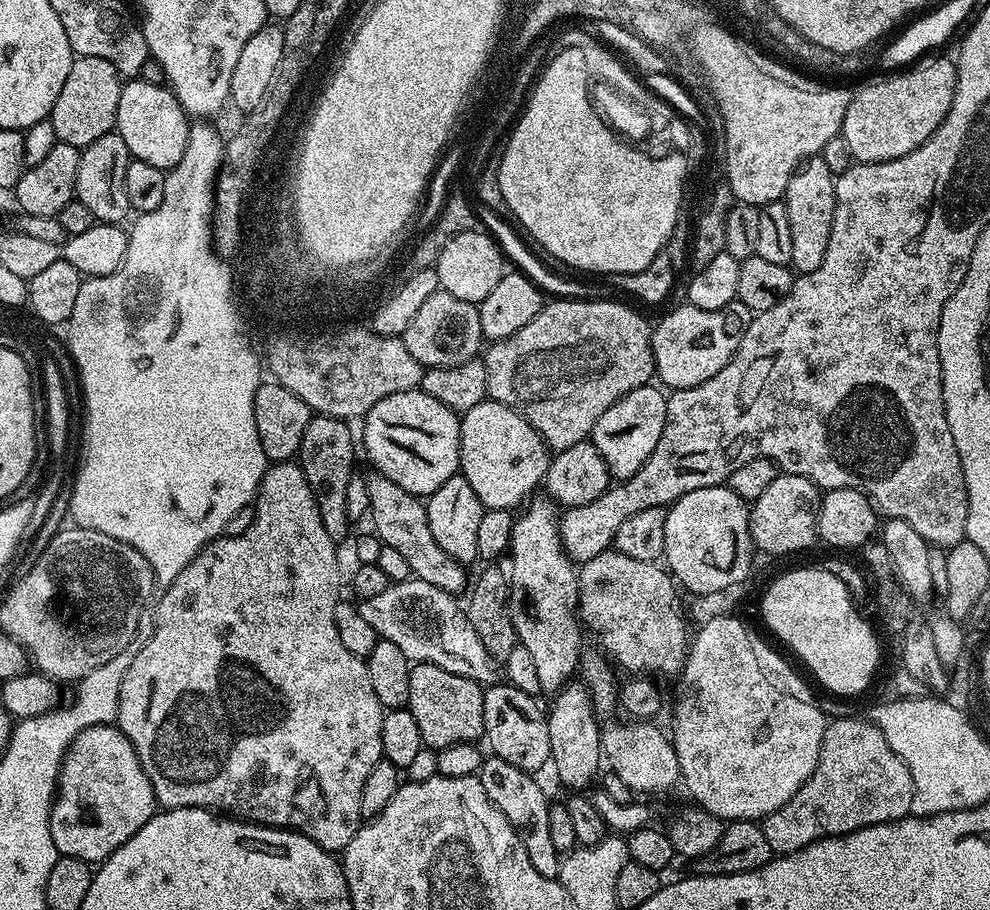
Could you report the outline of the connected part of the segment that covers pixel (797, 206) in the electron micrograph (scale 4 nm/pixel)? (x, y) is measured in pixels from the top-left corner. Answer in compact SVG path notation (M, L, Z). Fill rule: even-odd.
M818 154L809 156L790 178L783 198L786 218L790 218L790 238L794 238L794 251L790 253L791 267L797 273L818 270L818 266L822 266L822 258L826 258L826 246L830 242L835 201L834 174Z

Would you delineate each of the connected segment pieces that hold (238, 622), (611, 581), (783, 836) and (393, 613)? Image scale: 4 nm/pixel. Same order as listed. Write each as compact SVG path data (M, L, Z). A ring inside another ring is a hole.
M281 460L268 467L266 471L264 471L264 477L260 483L260 490L256 493L254 507L256 509L254 522L243 534L240 536L225 534L215 540L211 540L211 542L182 569L178 574L178 578L174 578L174 582L170 582L163 591L161 591L164 593L161 594L160 601L158 601L159 596L155 601L155 604L157 603L156 620L154 619L152 637L140 647L138 654L134 658L134 662L130 662L130 670L126 670L126 678L122 678L118 714L116 715L115 723L118 725L120 731L126 734L126 738L134 746L134 750L142 762L142 770L146 770L146 778L150 778L150 786L154 786L156 802L161 809L207 808L209 810L219 810L221 813L231 814L233 817L239 818L245 822L300 832L306 838L313 840L318 847L325 848L326 851L333 854L340 854L343 853L346 846L350 846L350 838L354 838L354 834L360 829L362 823L360 814L360 807L362 806L362 786L366 782L366 777L369 776L370 770L374 770L374 766L384 755L384 751L382 750L382 722L384 721L386 709L378 702L378 694L374 694L374 686L370 686L370 674L368 673L367 663L365 663L357 653L346 650L346 645L342 642L342 638L340 637L340 627L334 622L334 614L338 611L336 591L340 588L340 560L336 557L338 544L337 541L330 538L330 534L326 534L326 526L322 526L322 514L318 514L318 502L310 490L310 482L306 482L306 474L300 469L299 463L293 462L292 460Z
M615 550L598 554L598 558L590 558L590 562L579 565L578 575L580 578L578 616L583 627L587 631L589 628L600 639L599 647L603 655L617 669L625 668L628 674L661 672L664 676L672 676L671 678L679 677L684 668L684 660L688 657L690 628L688 632L684 612L680 609L681 593L673 577L659 563L638 562L638 558L626 558L626 554Z
M864 718L833 719L824 729L822 750L818 754L818 766L814 766L814 774L799 788L778 810L764 817L762 827L766 834L766 842L770 842L770 850L774 854L787 854L802 850L816 840L825 840L828 836L841 836L871 824L888 824L892 820L903 820L909 815L914 802L914 782L910 778L910 770L894 750L890 750L890 742L878 730L871 719Z
M409 578L389 583L388 589L375 598L359 601L358 610L377 637L394 642L408 661L442 666L450 674L462 674L462 678L470 678L481 686L491 686L498 680L497 661L482 646L478 630L474 630L467 611L458 601L455 595L430 586L429 582Z

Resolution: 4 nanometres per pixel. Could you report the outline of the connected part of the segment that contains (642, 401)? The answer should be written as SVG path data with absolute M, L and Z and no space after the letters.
M646 383L638 390L630 390L630 394L618 398L618 402L614 402L614 406L610 406L610 410L606 410L606 414L602 414L594 426L590 437L592 445L602 454L613 481L629 480L638 474L642 462L654 454L658 438L662 438L662 430L666 426L668 396L659 387L652 387L651 383Z

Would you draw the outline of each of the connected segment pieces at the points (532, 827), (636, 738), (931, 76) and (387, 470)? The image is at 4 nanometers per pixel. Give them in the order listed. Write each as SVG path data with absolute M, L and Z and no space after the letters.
M489 755L480 765L478 773L482 782L482 790L486 790L486 798L506 814L506 822L514 826L522 846L526 846L526 854L534 865L534 870L551 880L560 875L562 854L554 846L554 838L550 834L550 799L544 793L542 785L536 781L537 777L530 772L518 770L518 766L510 766L502 758Z
M624 722L628 724L603 725L600 733L600 746L607 767L633 794L640 792L668 792L675 784L681 783L678 754L671 739L652 722Z
M940 54L925 55L923 58L915 61L911 66L905 67L903 70L893 71L891 74L884 74L888 76L880 76L877 80L872 80L869 84L864 84L860 89L855 89L852 92L852 101L846 110L842 135L846 138L846 146L850 146L850 154L853 161L862 164L877 164L878 162L886 162L894 158L902 158L906 154L910 154L910 150L918 150L918 146L922 146L926 142L926 138L930 138L930 134L934 134L934 130L938 130L938 126L946 118L946 114L950 110L950 102L954 98L954 90L956 89L956 62L951 55L936 55Z
M413 390L411 392L399 392L398 394L390 394L390 398L382 398L382 402L375 404L371 410L364 417L362 417L362 424L364 424L364 444L362 440L362 448L368 451L368 456L372 459L371 467L375 471L384 475L390 482L397 483L402 489L419 498L427 498L433 492L438 490L438 486L442 486L442 482L446 482L451 476L457 475L460 467L460 416L453 412L452 409L442 406L442 402L438 402L438 398L430 398L430 394Z

